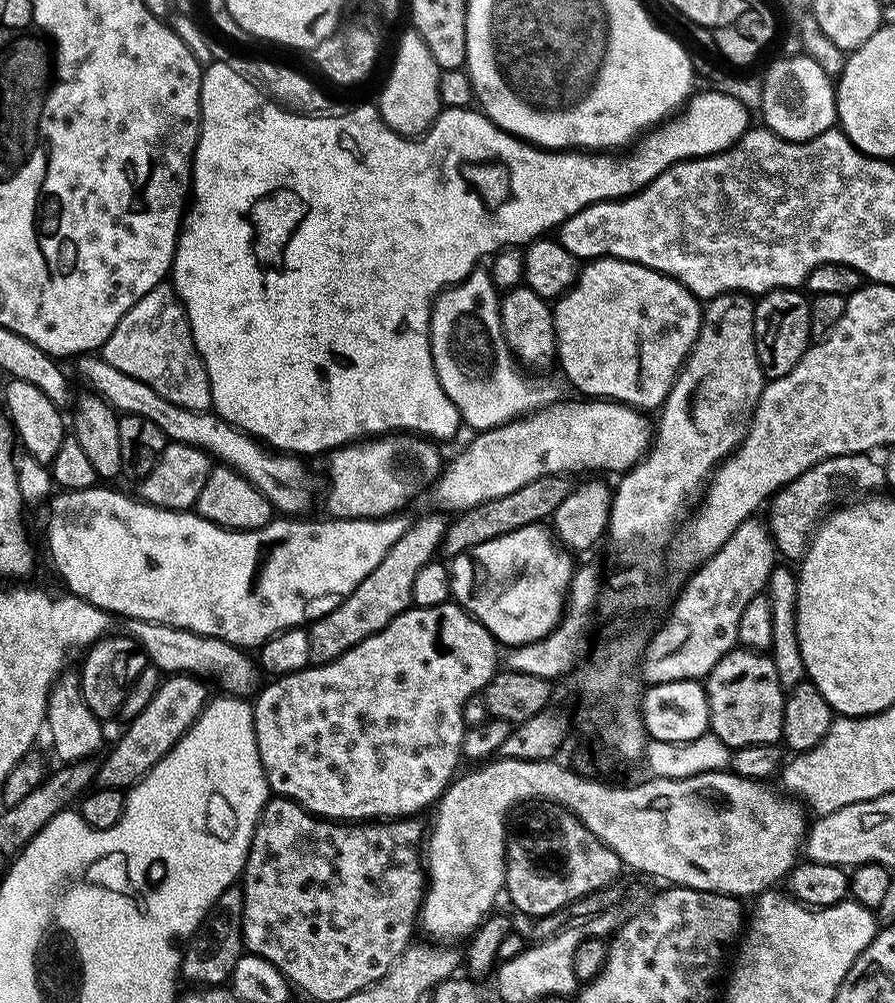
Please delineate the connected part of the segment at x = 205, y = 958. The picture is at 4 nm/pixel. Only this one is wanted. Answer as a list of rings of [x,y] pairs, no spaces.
[[[233,886],[222,894],[215,906],[208,912],[195,935],[184,950],[181,975],[195,987],[221,987],[225,985],[244,954],[244,910],[245,898],[241,887]]]

